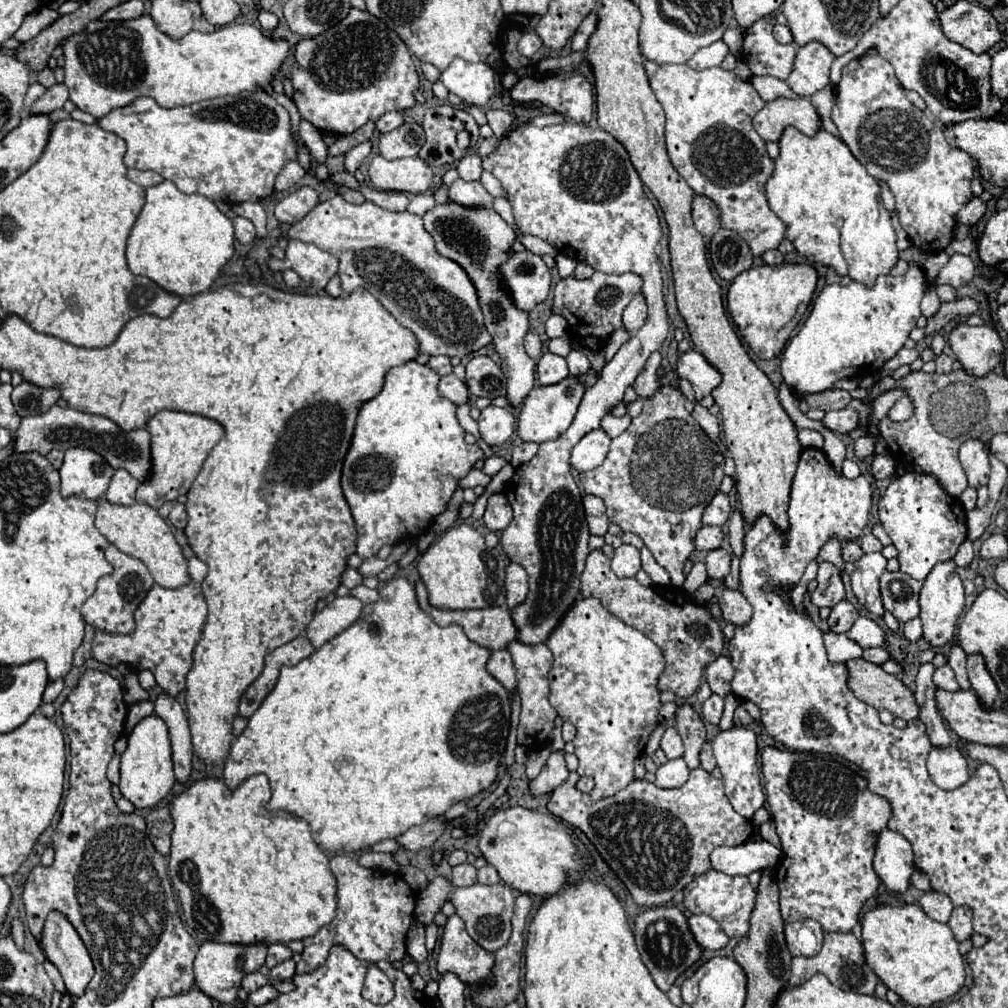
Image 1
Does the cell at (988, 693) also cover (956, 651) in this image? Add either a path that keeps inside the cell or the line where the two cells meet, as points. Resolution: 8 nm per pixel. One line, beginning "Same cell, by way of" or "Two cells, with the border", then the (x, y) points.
Two cells, with the border (968, 655), (966, 671), (972, 689)

